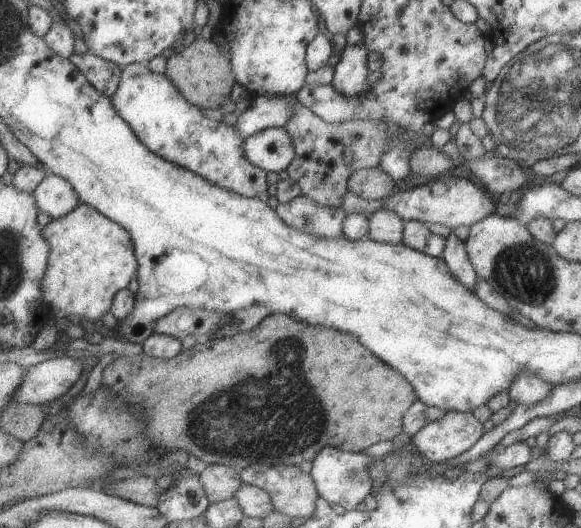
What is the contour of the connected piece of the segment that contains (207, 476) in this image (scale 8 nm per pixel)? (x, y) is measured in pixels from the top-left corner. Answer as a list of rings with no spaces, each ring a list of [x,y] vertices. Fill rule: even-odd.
[[[206,465],[200,475],[208,504],[229,499],[242,484],[238,471],[228,465]]]

